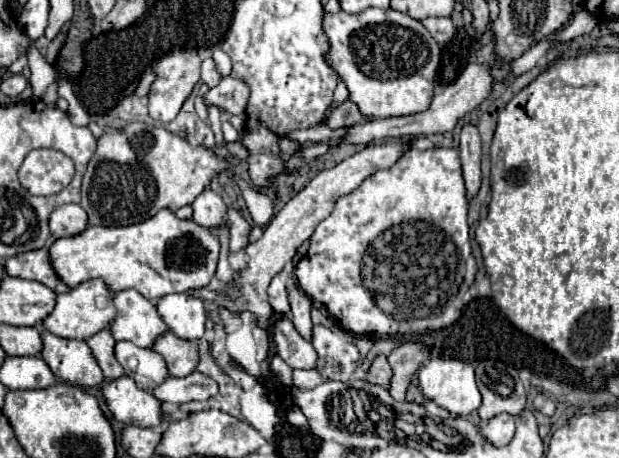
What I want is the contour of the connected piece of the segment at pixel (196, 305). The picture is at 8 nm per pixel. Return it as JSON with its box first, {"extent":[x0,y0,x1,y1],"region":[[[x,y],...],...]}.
{"extent":[157,293,205,341],"region":[[[171,293],[157,301],[157,313],[179,339],[197,341],[205,333],[205,303],[191,293]]]}

